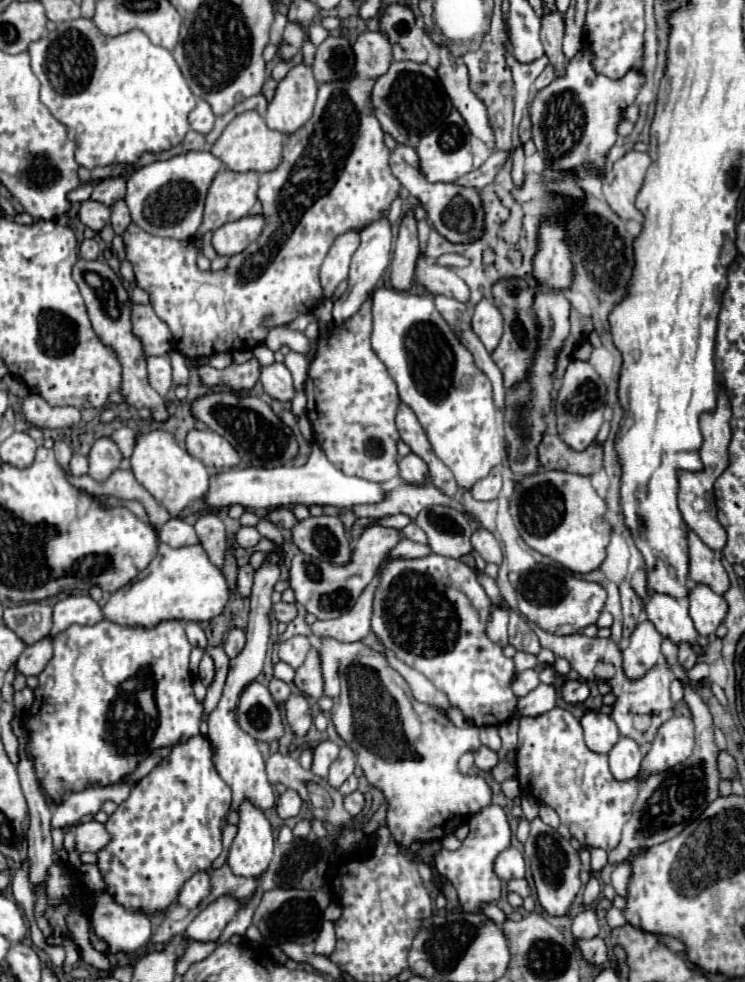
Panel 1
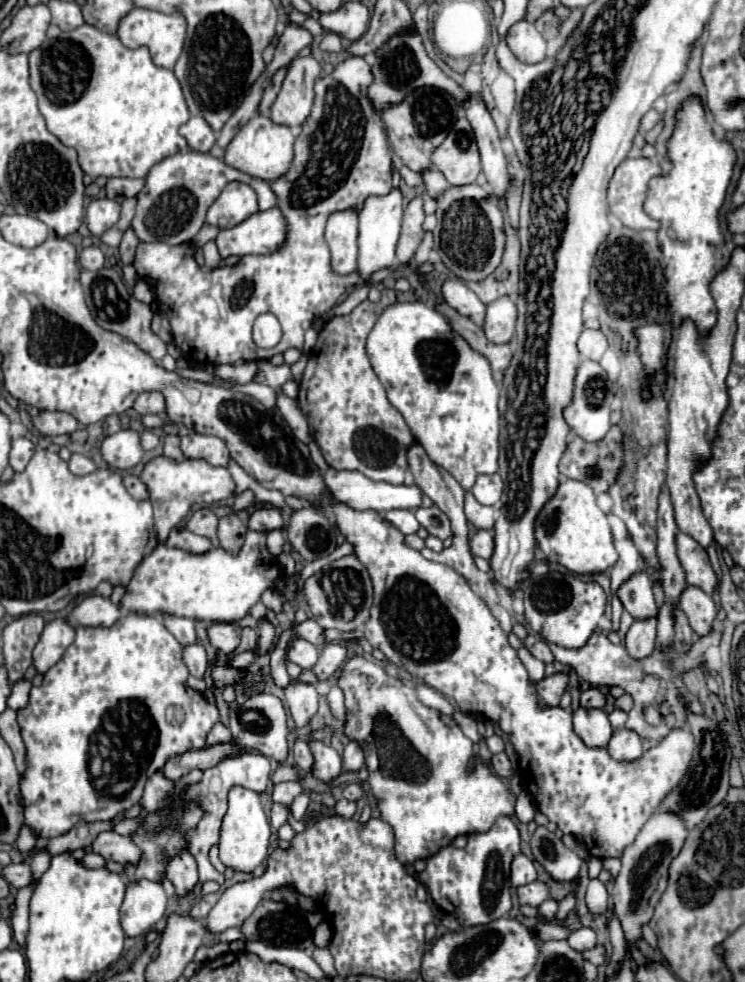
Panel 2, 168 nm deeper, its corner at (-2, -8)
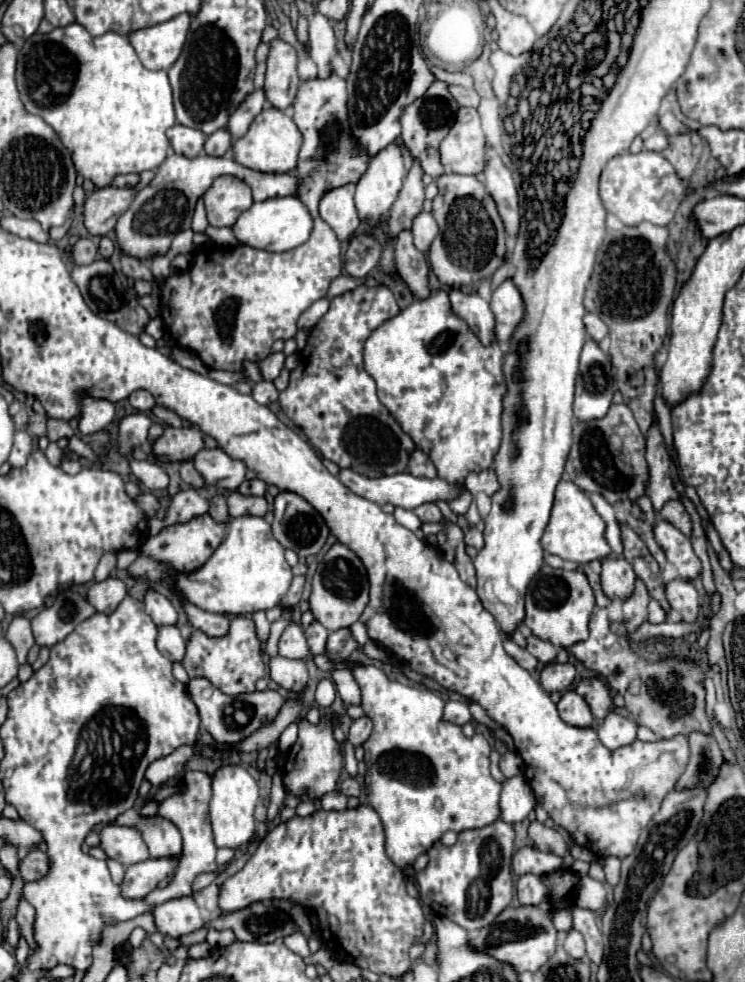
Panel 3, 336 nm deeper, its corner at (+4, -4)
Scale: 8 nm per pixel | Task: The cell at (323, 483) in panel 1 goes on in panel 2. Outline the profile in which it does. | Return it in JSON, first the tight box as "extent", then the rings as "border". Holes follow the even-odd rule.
{"extent":[323,468,421,512],"border":[[[333,468],[323,472],[323,482],[329,490],[329,496],[333,502],[343,502],[345,506],[351,506],[355,510],[379,510],[379,512],[387,512],[387,510],[395,510],[395,508],[407,508],[407,510],[415,510],[421,506],[421,490],[417,486],[393,486],[387,482],[373,482],[367,476],[359,474],[359,472],[337,472]]]}

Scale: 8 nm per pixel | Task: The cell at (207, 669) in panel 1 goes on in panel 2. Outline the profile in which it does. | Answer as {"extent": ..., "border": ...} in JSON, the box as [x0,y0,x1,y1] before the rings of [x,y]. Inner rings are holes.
{"extent":[183,644,209,678],"border":[[[193,644],[193,646],[185,646],[183,648],[183,662],[187,664],[191,676],[195,678],[203,678],[207,668],[209,668],[209,658],[207,658],[207,652],[201,644]]]}

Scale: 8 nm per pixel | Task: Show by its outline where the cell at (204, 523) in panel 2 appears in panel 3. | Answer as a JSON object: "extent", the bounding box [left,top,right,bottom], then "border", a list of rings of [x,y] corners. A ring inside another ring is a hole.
{"extent":[148,488,209,535],"border":[[[193,488],[181,490],[173,496],[164,519],[153,517],[148,520],[148,534],[157,535],[165,526],[177,524],[177,522],[187,522],[193,516],[205,514],[207,510],[209,510],[209,504],[197,490],[193,490]]]}

